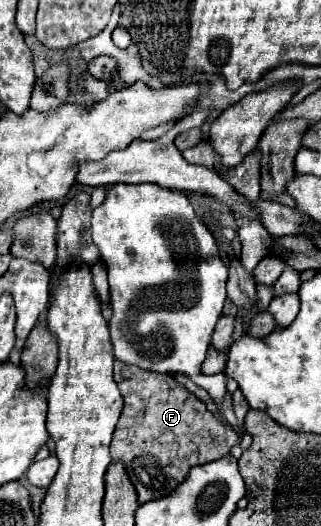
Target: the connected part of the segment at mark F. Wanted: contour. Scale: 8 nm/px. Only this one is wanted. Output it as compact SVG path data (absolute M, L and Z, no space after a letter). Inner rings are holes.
M115 362L115 382L125 398L125 406L113 434L111 458L113 462L119 460L125 464L139 504L171 494L193 466L219 460L241 442L239 434L219 414L211 412L205 402L173 376Z

